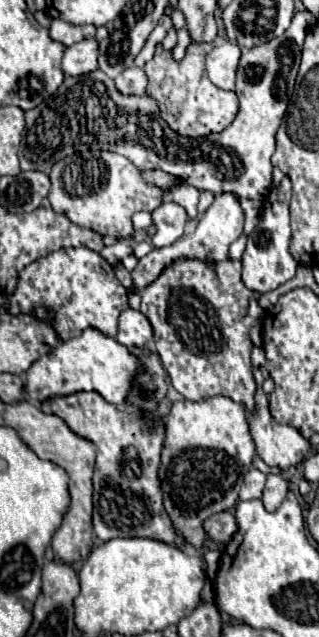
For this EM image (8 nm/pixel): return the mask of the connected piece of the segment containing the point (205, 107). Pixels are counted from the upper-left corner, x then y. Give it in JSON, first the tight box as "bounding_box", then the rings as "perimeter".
{"bounding_box":[143,42,239,138],"perimeter":[[[191,42],[187,48],[187,56],[181,62],[175,62],[171,58],[171,52],[165,52],[161,46],[157,46],[153,60],[147,62],[143,68],[149,76],[147,94],[159,102],[165,122],[183,136],[197,138],[197,136],[209,136],[213,132],[221,132],[233,122],[239,110],[237,94],[217,88],[207,78],[205,56],[211,48],[213,44]]]}

